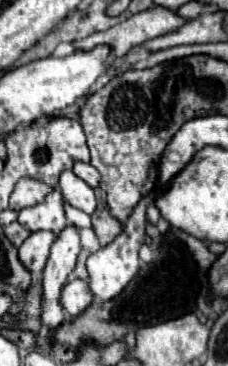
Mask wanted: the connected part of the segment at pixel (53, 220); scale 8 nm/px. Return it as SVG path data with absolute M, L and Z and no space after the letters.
M54 188L40 204L28 206L20 210L18 222L26 226L30 232L36 230L54 230L62 232L68 226L68 218L64 214L64 198L58 188Z

